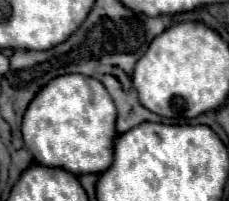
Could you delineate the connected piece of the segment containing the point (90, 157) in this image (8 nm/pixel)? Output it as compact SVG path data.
M64 74L48 82L30 102L22 120L22 136L26 148L42 166L64 168L76 176L102 174L112 164L116 106L100 80L84 74Z

